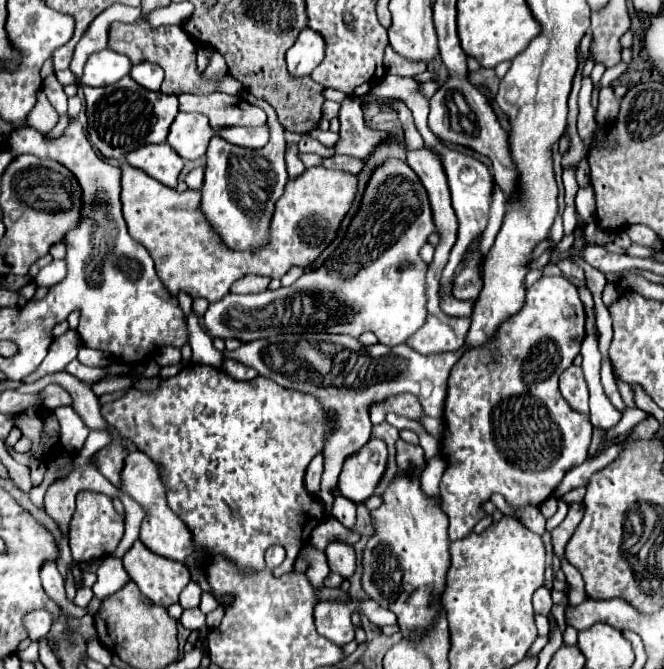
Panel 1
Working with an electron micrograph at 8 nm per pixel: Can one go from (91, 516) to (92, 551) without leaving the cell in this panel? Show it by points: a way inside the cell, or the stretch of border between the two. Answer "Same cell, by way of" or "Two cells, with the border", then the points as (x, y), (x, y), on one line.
Same cell, by way of (83, 527)

